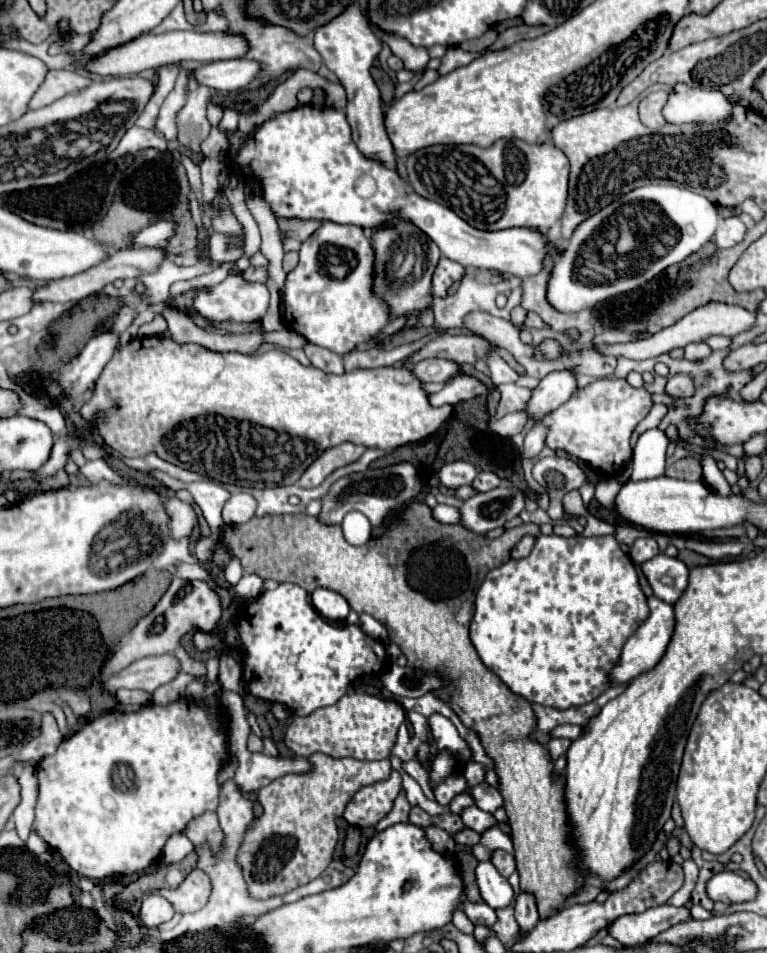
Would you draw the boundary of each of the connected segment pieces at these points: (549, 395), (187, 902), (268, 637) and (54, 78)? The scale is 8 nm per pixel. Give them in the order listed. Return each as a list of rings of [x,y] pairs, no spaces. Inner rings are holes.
[[[572,369],[552,371],[544,379],[540,379],[538,387],[532,391],[528,411],[534,415],[536,421],[540,421],[546,413],[566,403],[576,393],[576,389],[578,389],[578,381]]]
[[[194,869],[176,889],[162,889],[164,895],[176,909],[176,913],[192,913],[206,905],[210,897],[210,879],[206,873]]]
[[[282,583],[274,591],[264,591],[256,601],[248,603],[248,609],[238,621],[238,635],[244,645],[242,671],[254,697],[266,701],[278,701],[286,705],[294,715],[310,715],[312,711],[334,705],[356,679],[370,673],[382,673],[388,669],[390,659],[382,641],[366,635],[360,625],[332,625],[324,621],[310,605],[308,593],[294,583]]]
[[[48,69],[44,83],[36,91],[36,95],[30,99],[28,109],[40,109],[44,105],[50,105],[52,101],[56,101],[68,93],[80,91],[80,89],[88,87],[90,83],[92,83],[92,79],[88,75],[66,71],[66,69]]]

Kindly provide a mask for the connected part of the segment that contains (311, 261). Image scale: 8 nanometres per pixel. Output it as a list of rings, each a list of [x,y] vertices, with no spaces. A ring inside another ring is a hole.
[[[324,221],[318,227],[318,231],[312,233],[302,243],[300,263],[286,277],[284,325],[296,333],[302,333],[310,343],[326,347],[338,355],[352,351],[356,343],[362,343],[372,335],[376,335],[388,323],[388,313],[386,305],[372,293],[372,263],[374,263],[372,245],[360,227]]]

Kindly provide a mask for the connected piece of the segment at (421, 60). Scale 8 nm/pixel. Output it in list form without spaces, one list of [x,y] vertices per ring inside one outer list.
[[[372,27],[372,31],[380,39],[384,39],[384,43],[392,49],[394,55],[398,55],[404,61],[406,69],[422,71],[424,65],[428,63],[430,55],[424,47],[412,47],[412,43],[408,43],[408,39],[400,39],[400,35],[384,35],[384,31],[376,31],[376,27]]]

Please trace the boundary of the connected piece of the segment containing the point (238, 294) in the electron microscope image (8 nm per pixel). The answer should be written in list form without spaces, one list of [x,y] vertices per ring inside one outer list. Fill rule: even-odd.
[[[230,275],[230,279],[224,279],[218,285],[212,287],[204,287],[200,289],[194,299],[192,299],[192,307],[194,311],[204,317],[206,321],[216,321],[216,323],[224,323],[224,321],[236,321],[236,323],[254,323],[260,321],[268,309],[268,289],[264,283],[250,283],[244,281],[240,275]]]

